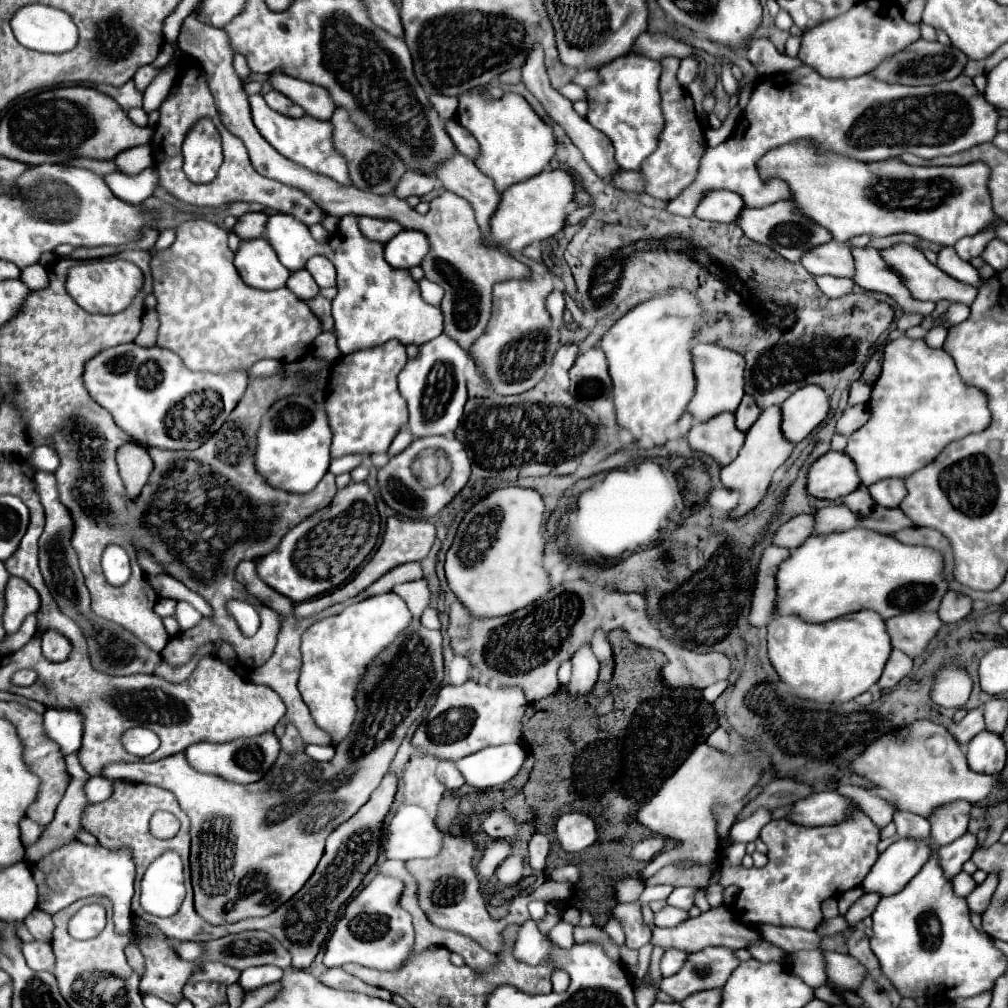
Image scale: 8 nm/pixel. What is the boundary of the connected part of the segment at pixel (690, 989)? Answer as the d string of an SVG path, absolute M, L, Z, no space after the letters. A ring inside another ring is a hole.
M704 948L690 954L686 964L674 976L662 978L658 986L672 1000L680 1002L694 992L722 988L738 964L738 958L728 948Z

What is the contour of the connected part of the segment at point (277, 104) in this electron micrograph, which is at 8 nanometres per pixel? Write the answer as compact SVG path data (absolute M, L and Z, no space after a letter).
M270 90L264 94L264 100L266 104L276 110L278 114L284 114L284 116L290 116L290 118L300 118L304 114L304 110L300 106L296 106L292 100L288 100L284 94L276 92L276 90Z

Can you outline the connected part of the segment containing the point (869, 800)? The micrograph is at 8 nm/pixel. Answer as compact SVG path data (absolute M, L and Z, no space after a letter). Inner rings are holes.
M840 786L838 792L854 802L860 804L860 808L874 820L876 826L884 828L886 824L890 824L892 816L894 816L894 806L890 806L888 802L884 802L882 798L878 798L876 794L872 794L870 790L858 788L858 786Z

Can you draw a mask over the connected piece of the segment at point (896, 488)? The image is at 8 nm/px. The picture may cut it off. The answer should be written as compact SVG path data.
M888 478L888 480L880 480L876 484L872 484L870 488L870 496L874 496L876 504L882 504L886 508L896 508L900 506L900 502L906 496L906 486L904 480L896 480L896 478Z

